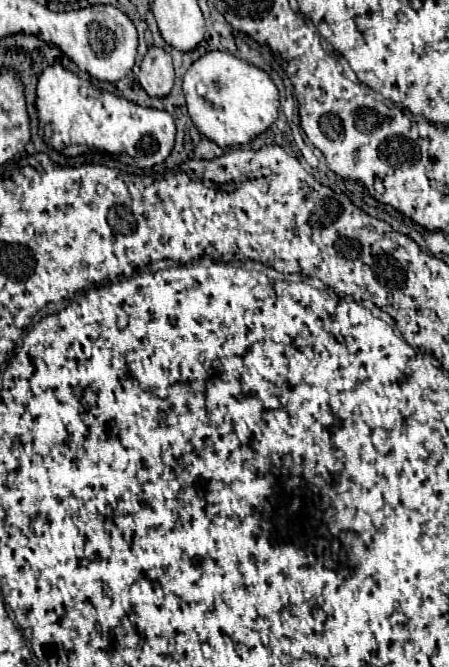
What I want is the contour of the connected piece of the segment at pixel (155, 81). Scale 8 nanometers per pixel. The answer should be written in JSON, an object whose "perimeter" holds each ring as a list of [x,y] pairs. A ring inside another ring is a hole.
{"perimeter":[[[151,47],[147,55],[143,57],[141,71],[139,71],[139,83],[147,91],[149,97],[167,97],[173,89],[173,63],[171,57],[159,49]]]}

